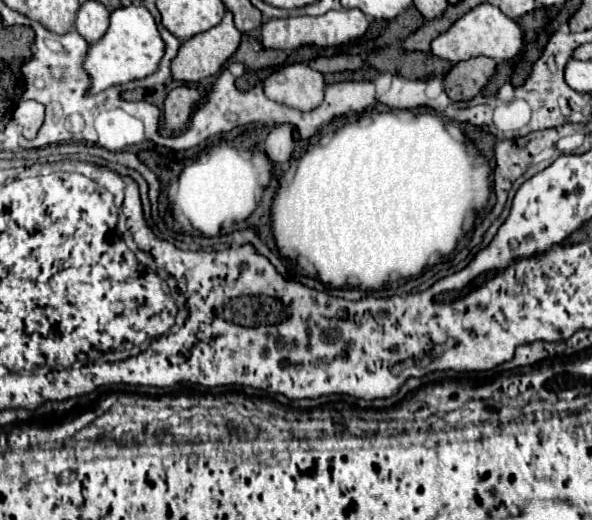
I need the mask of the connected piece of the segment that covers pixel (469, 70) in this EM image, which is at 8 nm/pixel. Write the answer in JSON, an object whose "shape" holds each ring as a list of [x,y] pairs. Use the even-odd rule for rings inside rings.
{"shape":[[[474,57],[460,61],[446,75],[446,93],[452,101],[470,101],[496,73],[496,61],[490,57]]]}

